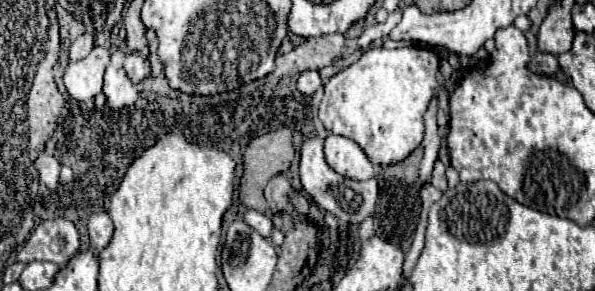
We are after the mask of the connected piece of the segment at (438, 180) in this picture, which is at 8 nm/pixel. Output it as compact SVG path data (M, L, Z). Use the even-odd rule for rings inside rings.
M436 160L436 166L434 166L434 174L432 174L432 186L446 192L448 186L446 186L446 174L444 174L444 164L440 160Z

